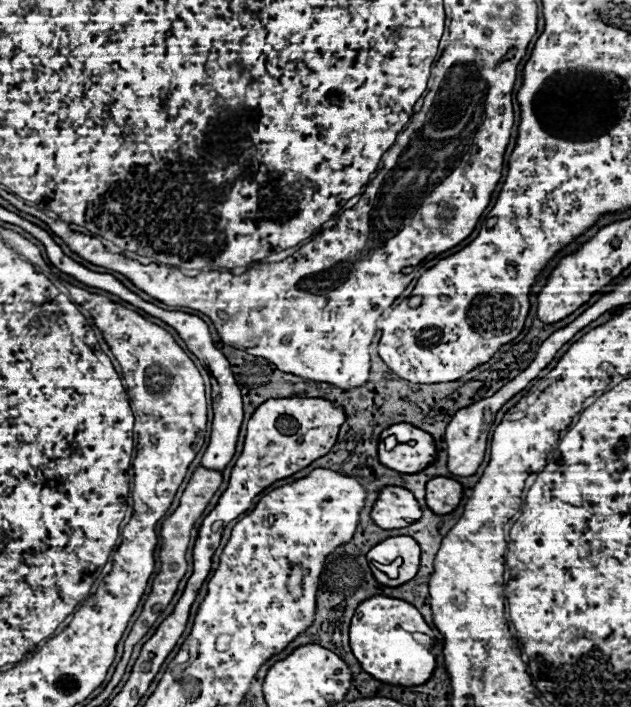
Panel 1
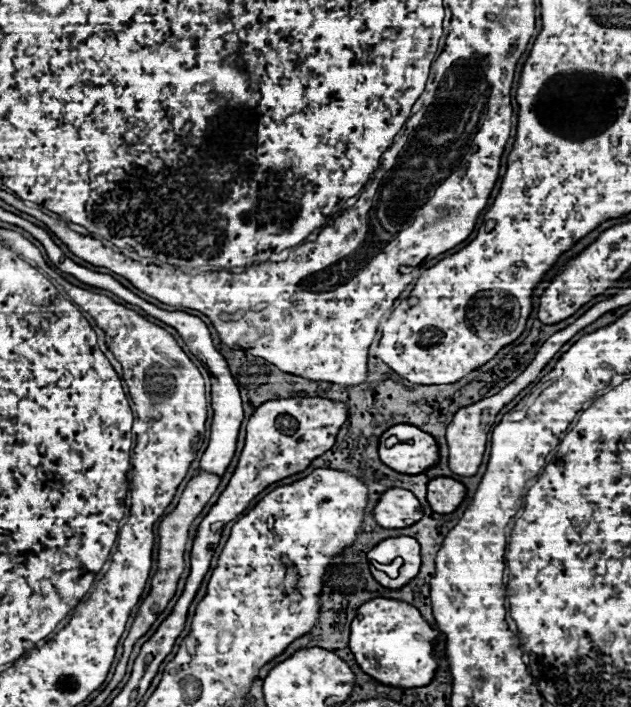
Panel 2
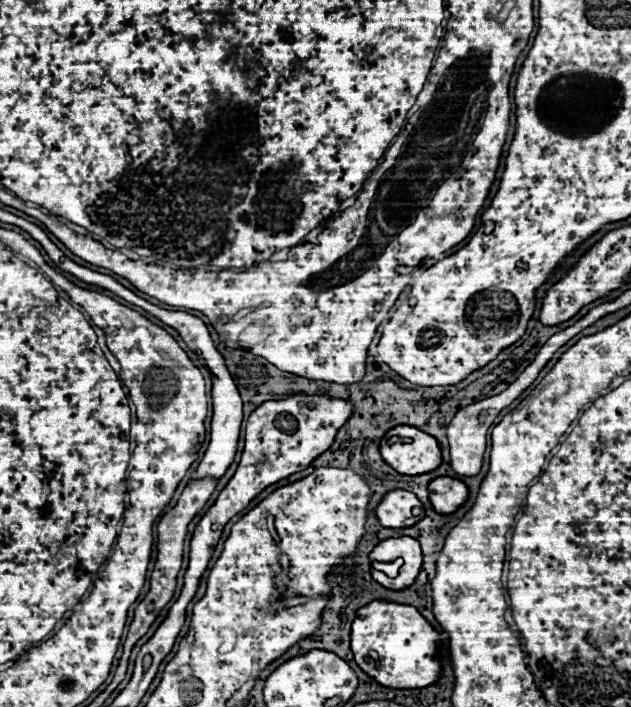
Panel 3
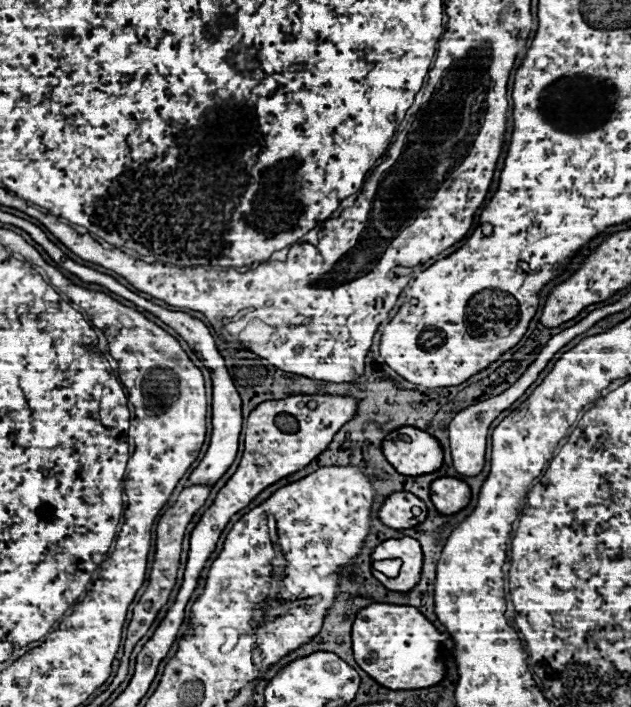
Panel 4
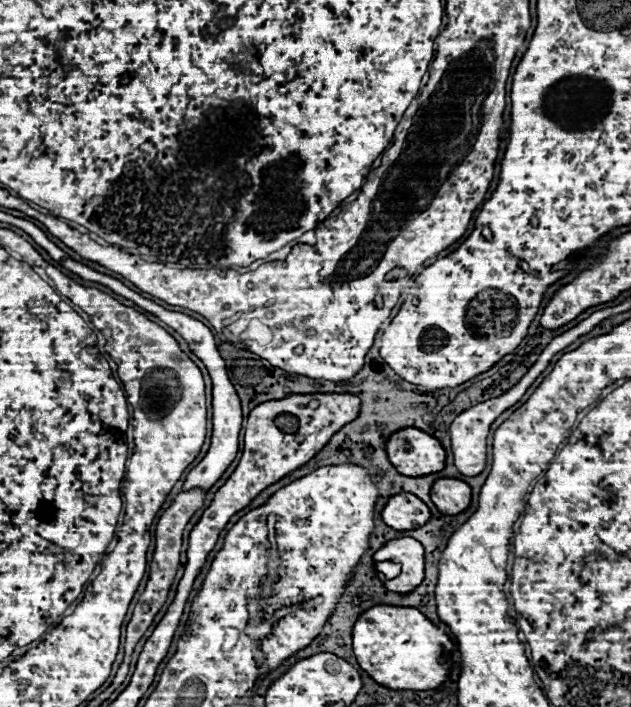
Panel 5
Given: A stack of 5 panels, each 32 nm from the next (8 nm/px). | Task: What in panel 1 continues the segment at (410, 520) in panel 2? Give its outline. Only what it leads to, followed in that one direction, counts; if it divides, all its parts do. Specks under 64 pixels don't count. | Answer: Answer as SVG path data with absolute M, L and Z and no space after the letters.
M386 486L380 490L378 500L372 508L372 518L380 528L406 528L420 516L422 510L414 494L398 486Z

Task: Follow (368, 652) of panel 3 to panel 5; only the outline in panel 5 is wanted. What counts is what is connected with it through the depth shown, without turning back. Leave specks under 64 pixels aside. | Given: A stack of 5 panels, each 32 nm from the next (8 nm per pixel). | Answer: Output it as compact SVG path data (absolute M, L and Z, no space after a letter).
M374 606L356 620L352 640L360 668L390 690L432 690L450 674L450 670L440 664L450 638L416 608Z

